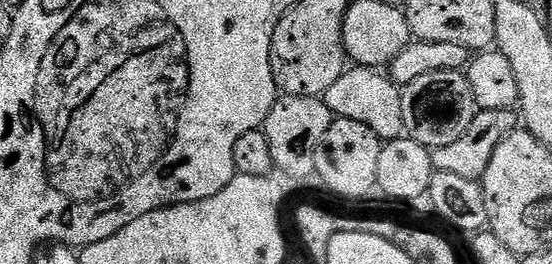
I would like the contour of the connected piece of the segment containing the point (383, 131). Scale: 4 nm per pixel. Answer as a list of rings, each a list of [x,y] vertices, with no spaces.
[[[352,66],[344,70],[337,83],[324,93],[324,101],[335,117],[353,119],[365,123],[380,140],[389,142],[404,134],[404,116],[402,114],[403,95],[400,86],[386,74],[366,66]]]

